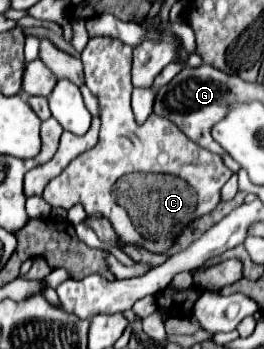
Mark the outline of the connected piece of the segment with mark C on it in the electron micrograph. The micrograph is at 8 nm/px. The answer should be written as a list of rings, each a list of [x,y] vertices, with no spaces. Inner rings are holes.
[[[91,37],[85,49],[81,51],[85,85],[99,101],[99,119],[101,119],[99,141],[93,149],[73,159],[73,163],[69,163],[69,167],[61,175],[57,175],[45,185],[43,199],[51,207],[63,207],[63,209],[81,203],[87,215],[101,213],[103,217],[107,217],[113,223],[113,229],[123,243],[137,243],[151,253],[163,253],[165,249],[171,247],[173,237],[179,235],[189,221],[215,209],[215,205],[221,199],[219,191],[229,181],[233,171],[223,165],[219,155],[199,147],[189,137],[181,135],[181,131],[169,119],[151,115],[143,125],[137,125],[133,121],[133,111],[131,111],[133,85],[129,75],[131,51],[133,47],[113,37]]]

